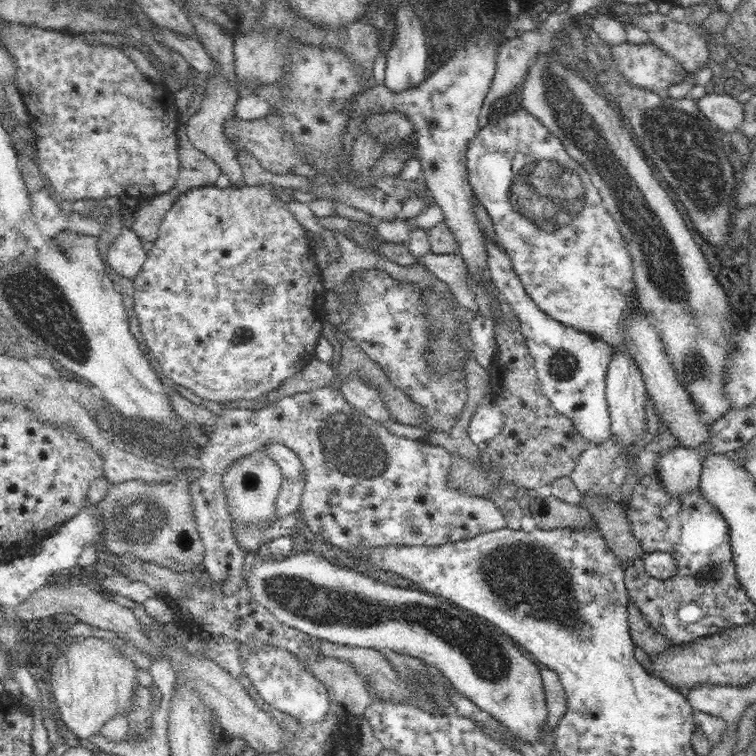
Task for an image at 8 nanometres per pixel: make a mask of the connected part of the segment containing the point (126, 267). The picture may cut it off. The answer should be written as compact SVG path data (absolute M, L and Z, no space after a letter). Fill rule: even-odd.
M122 228L120 238L116 240L116 244L110 248L110 252L106 256L108 264L112 266L112 270L116 274L120 274L122 278L134 280L142 272L144 262L148 258L148 254L146 254L142 244L144 244L142 238L138 238L134 234L134 230Z

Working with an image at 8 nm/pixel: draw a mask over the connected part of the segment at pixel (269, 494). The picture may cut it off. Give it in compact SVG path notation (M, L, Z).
M262 448L258 452L252 452L252 454L236 460L224 476L224 490L226 490L232 524L244 522L244 524L256 526L266 520L272 520L274 504L276 504L276 498L280 496L282 484L284 484L282 468Z

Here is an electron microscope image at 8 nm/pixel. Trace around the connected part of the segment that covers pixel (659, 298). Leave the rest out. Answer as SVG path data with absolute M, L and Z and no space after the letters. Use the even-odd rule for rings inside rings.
M540 52L536 54L536 58L530 60L530 68L524 78L526 80L520 90L520 104L524 106L526 112L536 116L554 136L558 136L564 148L568 150L570 158L580 162L590 174L592 184L600 192L608 214L618 224L618 230L630 252L640 306L646 314L652 314L652 318L658 322L660 326L658 332L662 336L662 342L666 344L666 354L672 358L672 366L678 380L690 392L704 422L714 426L714 422L730 410L728 400L724 400L722 388L724 388L724 366L730 354L734 324L730 322L728 296L724 294L722 286L716 280L714 268L710 266L708 260L710 254L702 252L706 248L696 238L696 232L688 230L674 202L668 198L666 190L656 182L650 166L644 160L646 156L642 156L640 146L636 146L636 138L630 138L630 134L622 128L620 112L612 106L610 98L604 96L592 80L588 80L588 76L584 76L580 70L570 72L562 68L562 64L556 62L554 52Z

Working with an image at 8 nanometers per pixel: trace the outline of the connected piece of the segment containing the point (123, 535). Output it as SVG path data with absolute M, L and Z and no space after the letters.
M140 480L118 486L112 484L106 498L96 508L104 520L104 544L112 554L124 556L132 552L136 558L154 562L172 572L188 572L202 564L204 546L196 528L190 488L186 484L148 486Z

